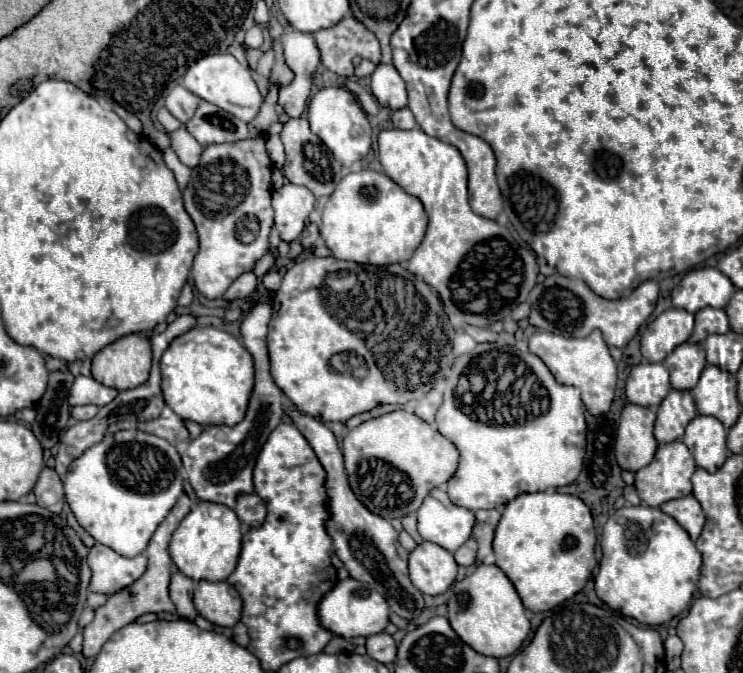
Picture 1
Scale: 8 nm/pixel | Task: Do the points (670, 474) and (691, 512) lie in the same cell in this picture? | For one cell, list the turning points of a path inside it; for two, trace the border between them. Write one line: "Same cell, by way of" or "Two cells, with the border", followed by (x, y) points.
Two cells, with the border (660, 508), (665, 502), (669, 502), (669, 500), (676, 500), (679, 498), (685, 498), (685, 496), (692, 495)

